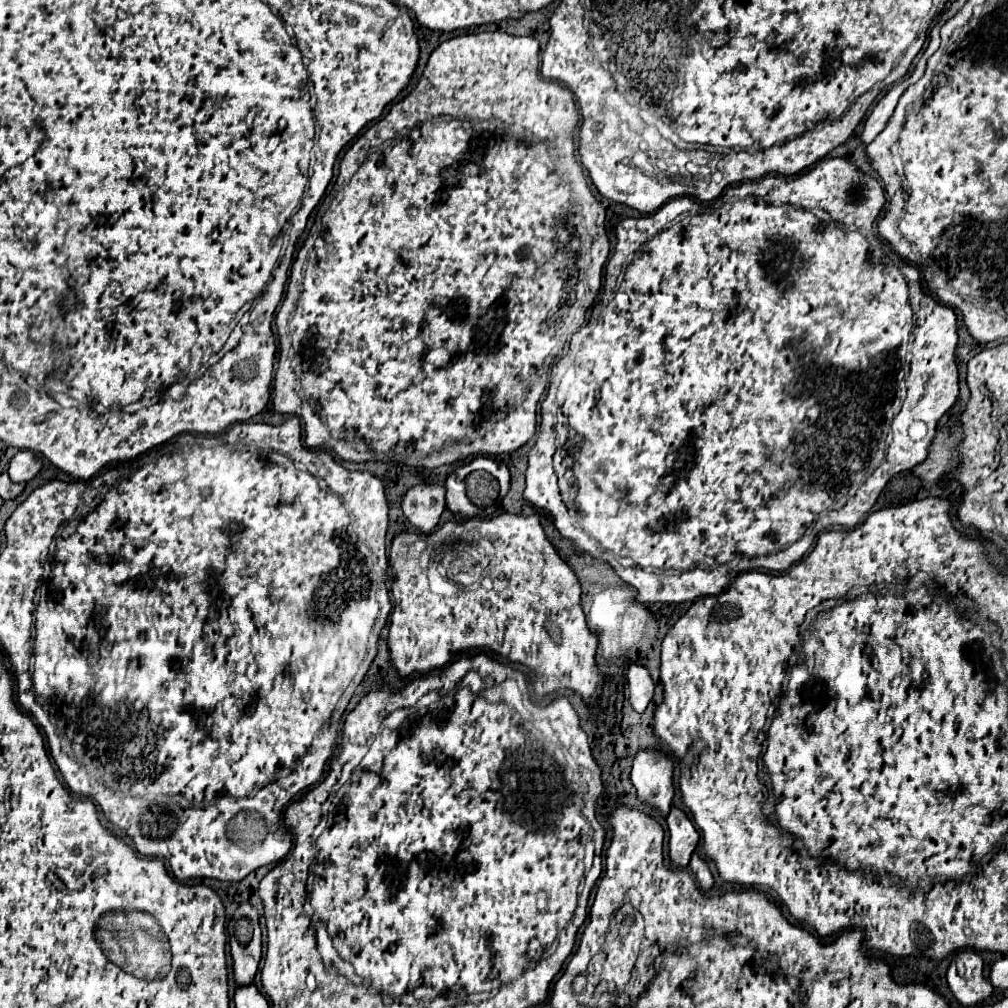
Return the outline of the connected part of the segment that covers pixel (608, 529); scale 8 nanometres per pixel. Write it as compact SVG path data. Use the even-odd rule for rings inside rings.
M829 157L789 179L779 177L775 179L775 183L771 181L771 203L767 203L767 199L717 197L715 201L711 201L719 205L715 207L715 215L713 213L707 215L705 203L699 205L697 201L685 197L685 199L669 201L655 215L639 217L639 219L623 219L615 229L617 245L611 259L605 265L605 287L599 301L593 307L591 319L573 335L567 353L555 363L551 371L551 383L541 403L541 433L533 449L529 451L529 459L527 459L527 471L525 471L527 487L523 497L535 507L549 509L549 513L555 519L555 527L563 537L573 539L583 551L591 553L593 557L605 559L605 562L617 571L617 575L625 583L637 589L637 601L683 603L699 597L719 595L723 591L723 585L731 583L733 575L735 579L743 571L787 571L791 565L799 562L806 555L811 546L807 548L804 546L803 531L807 531L807 527L811 527L825 511L829 513L821 515L815 527L811 527L815 529L815 533L811 531L811 541L819 531L831 525L841 525L846 529L856 527L861 517L875 505L881 489L887 485L887 481L893 475L915 467L927 457L929 443L935 437L937 421L943 417L945 411L951 409L951 405L959 395L957 365L955 365L957 317L951 307L937 303L931 295L923 291L921 277L915 267L905 265L903 267L905 277L903 277L899 269L893 265L891 257L887 257L885 247L877 237L877 225L875 225L885 205L885 193L883 193L881 181L867 173L861 173L847 159ZM912 331L915 339L913 339L913 351L911 351L913 357L911 357L911 371L909 371L906 354L909 350ZM911 429L919 429L917 435L921 437L913 439L909 433ZM561 483L569 483L565 499L563 499ZM735 557L747 557L749 561L745 561L745 567L741 567L739 561L733 563Z

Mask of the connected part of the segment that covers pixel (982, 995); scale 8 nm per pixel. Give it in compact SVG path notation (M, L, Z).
M971 949L955 955L947 969L947 983L961 1005L977 1005L993 993L993 985L983 977L983 961Z

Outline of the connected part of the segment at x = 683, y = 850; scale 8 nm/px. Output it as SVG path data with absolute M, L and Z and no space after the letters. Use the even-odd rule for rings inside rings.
M671 807L667 815L667 825L669 825L669 857L673 865L687 867L689 857L695 851L695 845L699 841L699 833L693 827L691 819L679 809Z

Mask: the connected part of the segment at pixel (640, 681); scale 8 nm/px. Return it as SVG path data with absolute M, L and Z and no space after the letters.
M631 665L629 673L629 697L631 697L631 705L637 713L643 713L649 705L649 701L653 699L653 691L655 691L655 683L649 675L649 671L643 665Z

